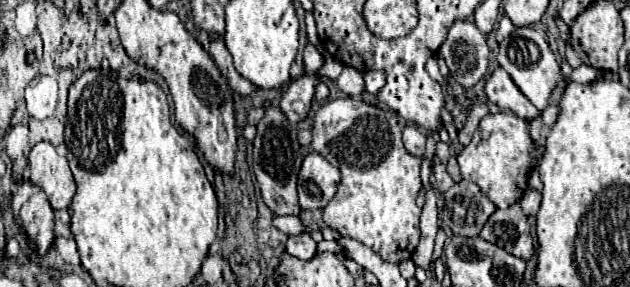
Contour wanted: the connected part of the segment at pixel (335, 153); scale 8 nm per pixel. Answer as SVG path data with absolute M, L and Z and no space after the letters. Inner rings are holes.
M350 96L330 100L314 114L310 146L342 174L336 196L324 208L326 224L370 246L388 262L410 258L420 240L416 196L422 188L422 158L406 152L396 114Z

